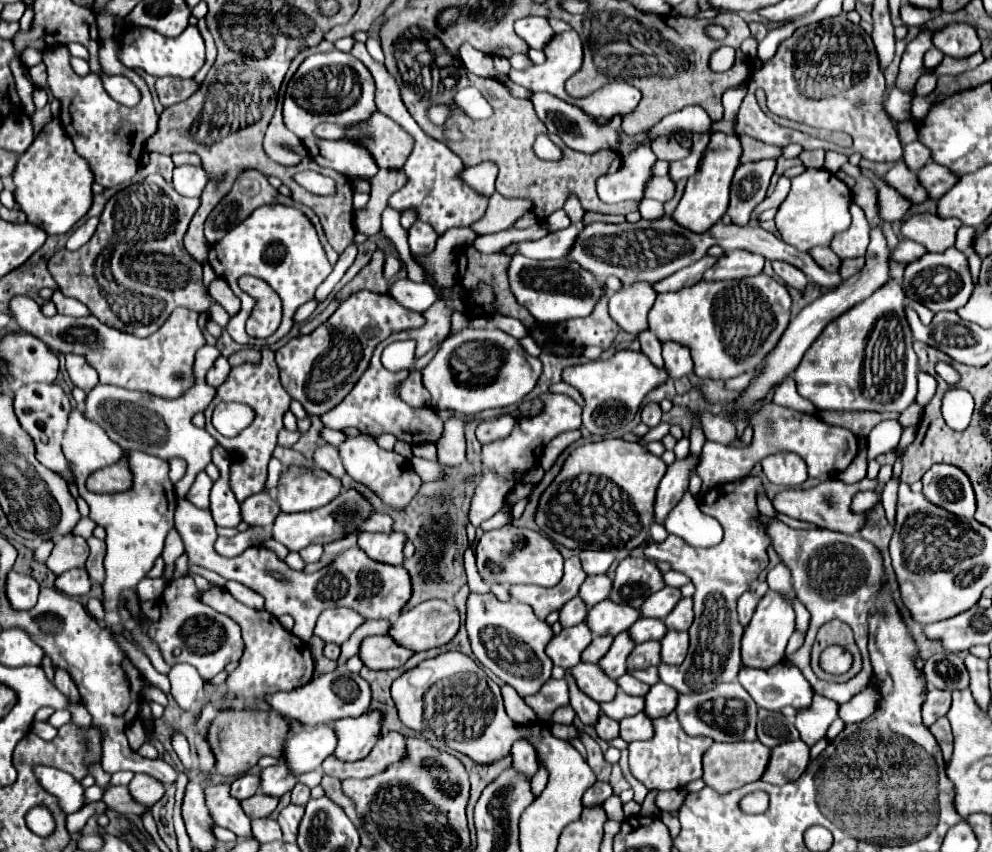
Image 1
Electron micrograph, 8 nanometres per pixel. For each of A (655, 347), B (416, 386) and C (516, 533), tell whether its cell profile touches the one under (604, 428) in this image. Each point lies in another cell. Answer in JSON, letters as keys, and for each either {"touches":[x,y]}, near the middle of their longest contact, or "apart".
{"A":{"touches":[651,361]},"B":"apart","C":"apart"}

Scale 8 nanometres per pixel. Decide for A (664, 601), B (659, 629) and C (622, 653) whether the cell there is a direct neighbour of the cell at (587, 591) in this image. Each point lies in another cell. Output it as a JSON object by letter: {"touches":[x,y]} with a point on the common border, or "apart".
{"A":"apart","B":"apart","C":"apart"}

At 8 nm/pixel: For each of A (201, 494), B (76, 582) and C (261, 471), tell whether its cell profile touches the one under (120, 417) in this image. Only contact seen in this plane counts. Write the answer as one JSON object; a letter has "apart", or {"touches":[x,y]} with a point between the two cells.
{"A":{"touches":[194,480]},"B":"apart","C":{"touches":[212,436]}}

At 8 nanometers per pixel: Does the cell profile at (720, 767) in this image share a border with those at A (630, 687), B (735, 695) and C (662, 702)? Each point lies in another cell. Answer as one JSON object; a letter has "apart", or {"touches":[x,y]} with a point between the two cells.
{"A":"apart","B":{"touches":[735,741]},"C":"apart"}

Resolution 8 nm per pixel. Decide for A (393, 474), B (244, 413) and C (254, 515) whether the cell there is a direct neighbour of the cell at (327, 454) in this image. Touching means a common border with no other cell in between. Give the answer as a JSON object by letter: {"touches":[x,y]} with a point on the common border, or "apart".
{"A":{"touches":[341,460]},"B":"apart","C":"apart"}

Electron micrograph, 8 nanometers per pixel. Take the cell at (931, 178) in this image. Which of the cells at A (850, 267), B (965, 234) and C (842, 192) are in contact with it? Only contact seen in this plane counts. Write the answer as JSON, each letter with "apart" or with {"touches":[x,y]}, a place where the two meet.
{"A":"apart","B":"apart","C":"apart"}

